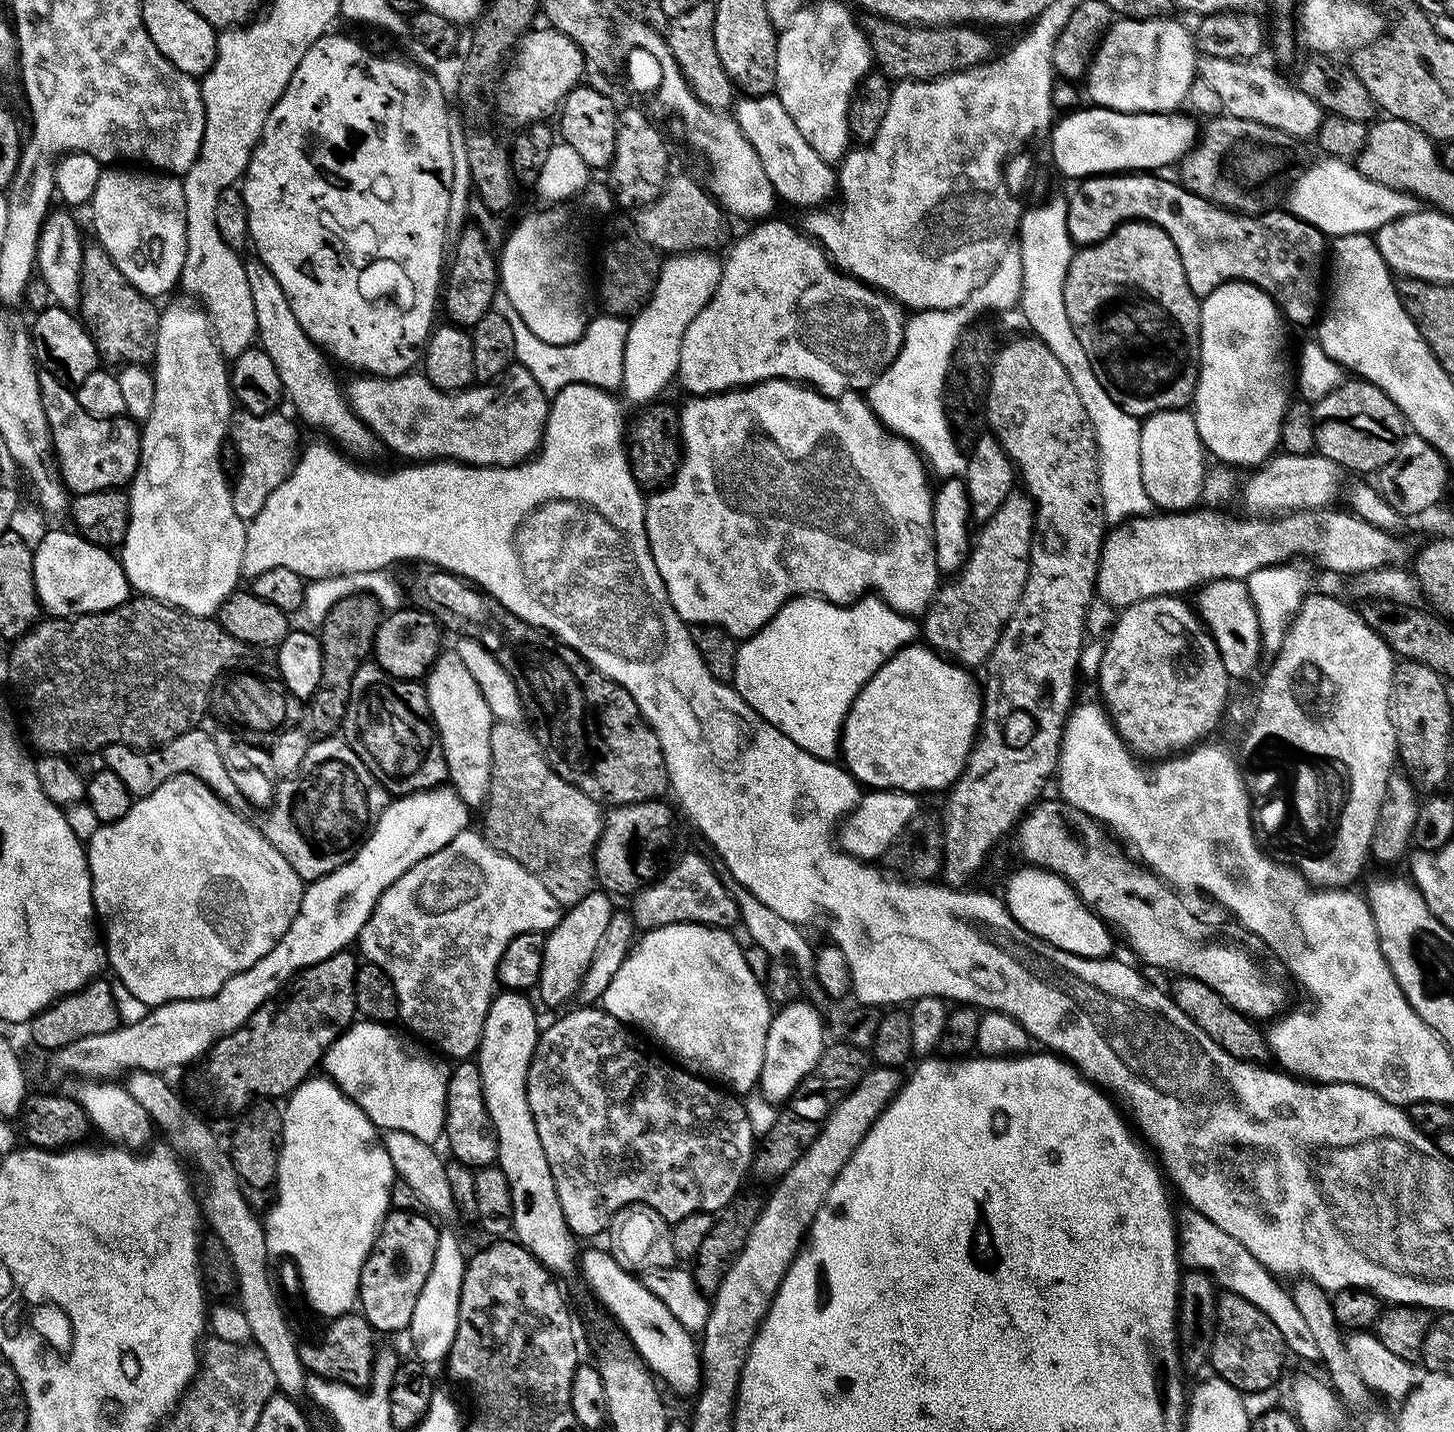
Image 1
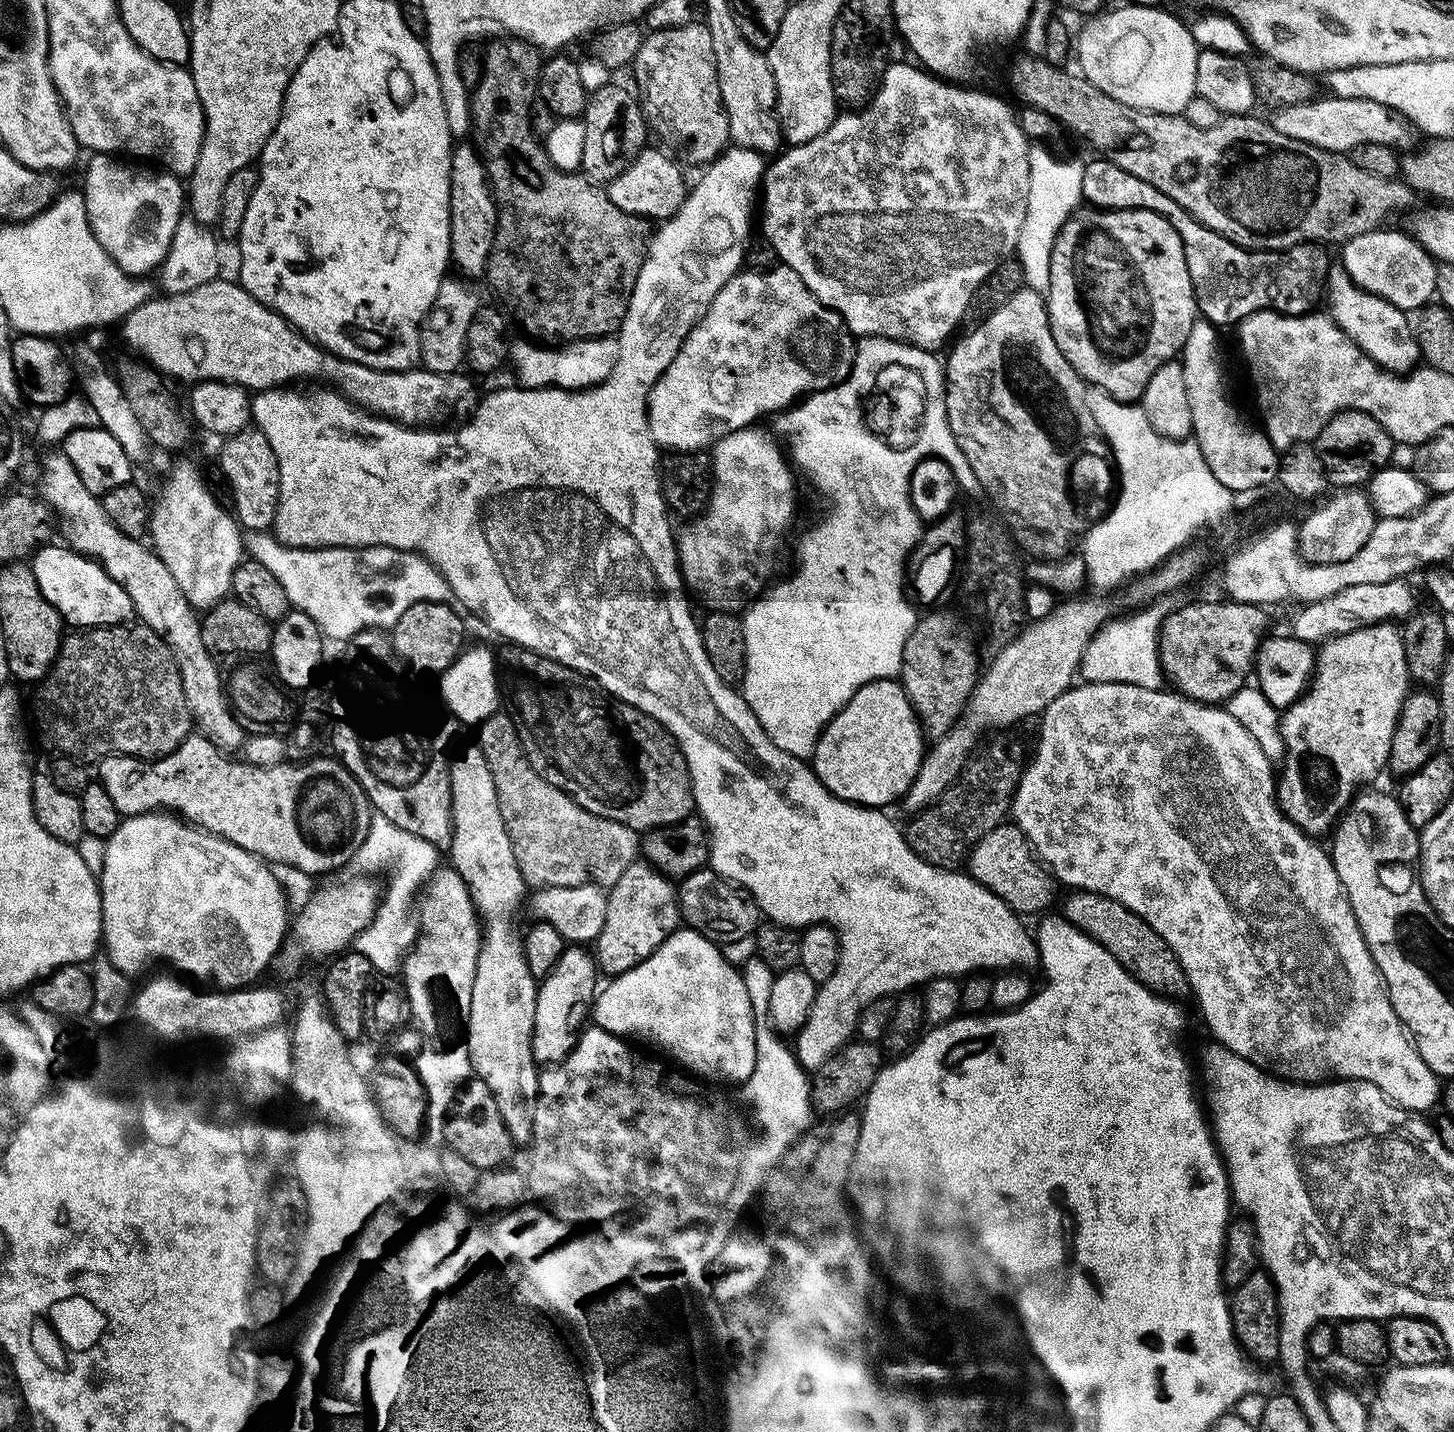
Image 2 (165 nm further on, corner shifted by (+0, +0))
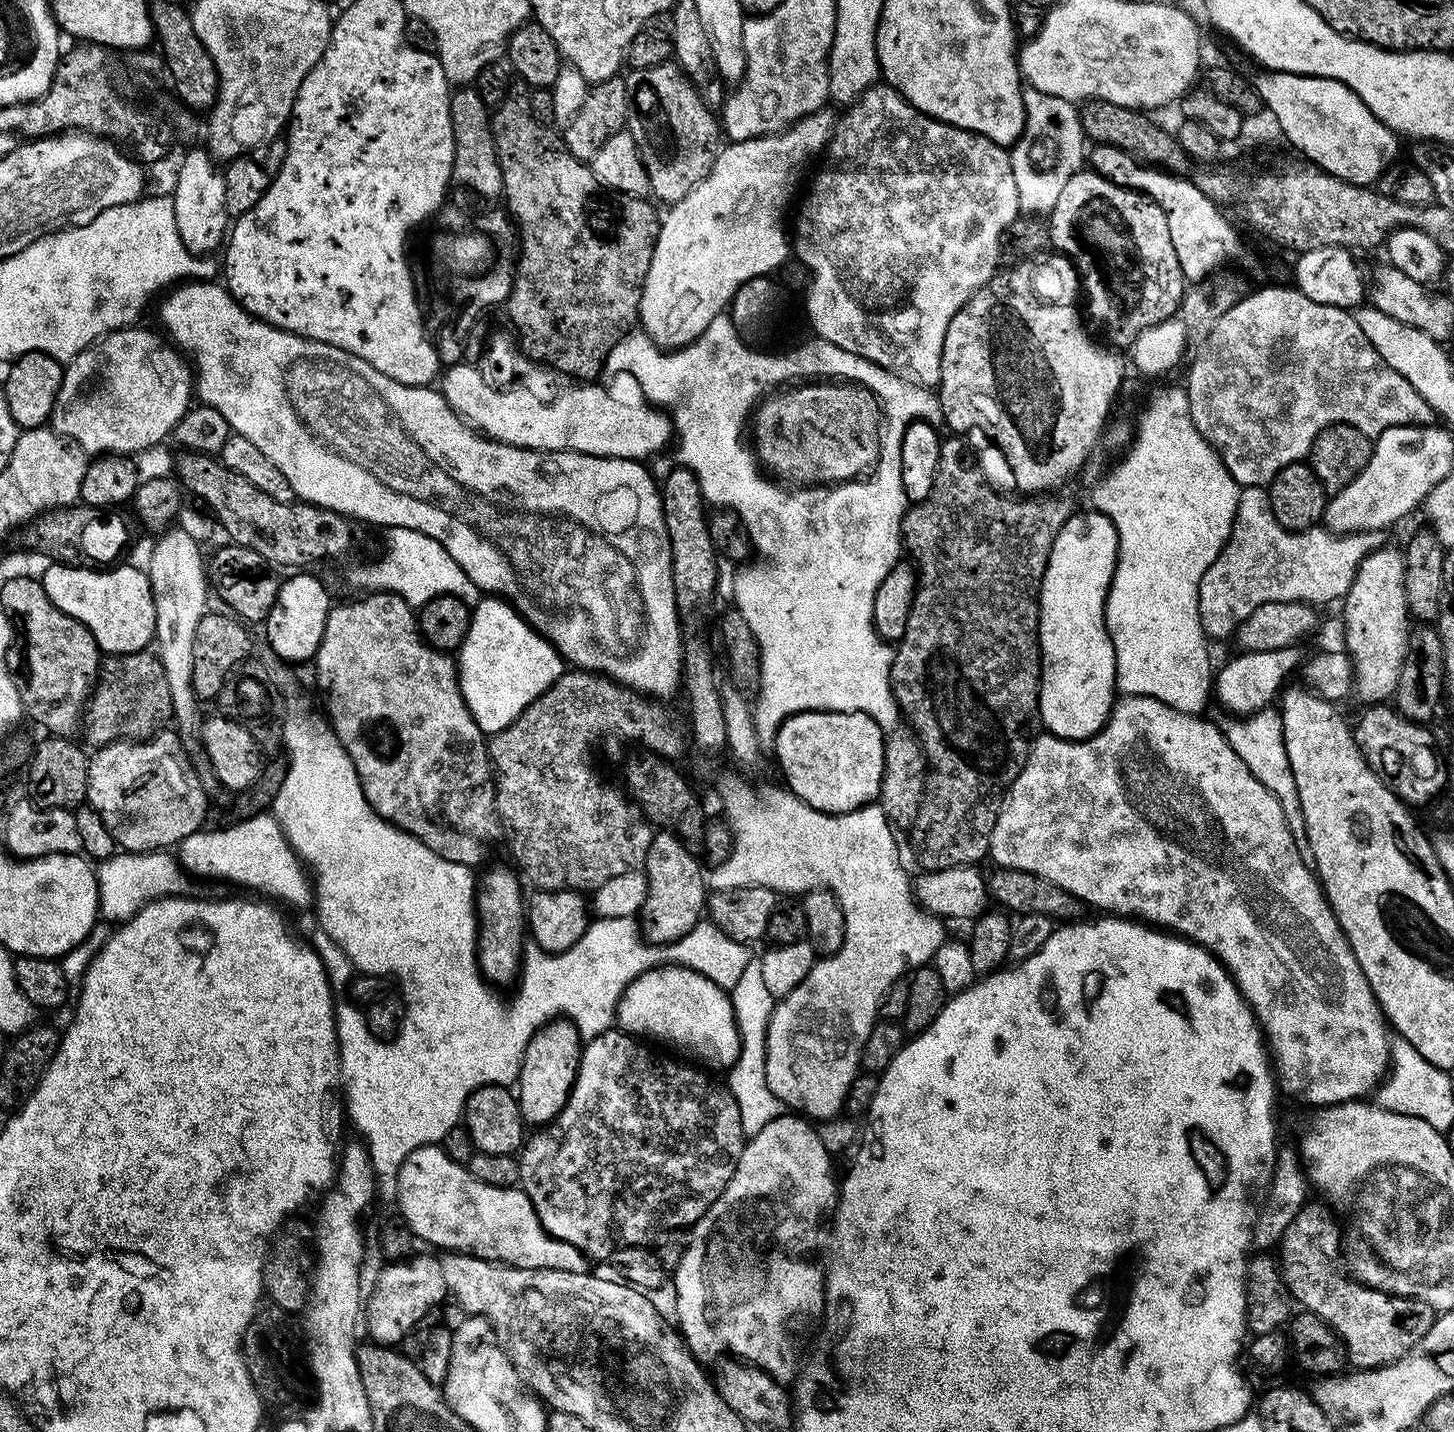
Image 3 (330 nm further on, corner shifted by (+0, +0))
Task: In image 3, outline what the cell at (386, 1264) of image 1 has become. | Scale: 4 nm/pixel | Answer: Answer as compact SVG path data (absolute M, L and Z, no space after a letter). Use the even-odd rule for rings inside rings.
M431 1254L415 1256L412 1260L401 1260L387 1265L389 1268L380 1276L376 1284L376 1293L371 1293L370 1307L366 1312L366 1328L372 1331L373 1341L384 1346L400 1346L400 1343L439 1306L444 1300L444 1295L449 1295L448 1279L444 1273L443 1263L435 1260Z

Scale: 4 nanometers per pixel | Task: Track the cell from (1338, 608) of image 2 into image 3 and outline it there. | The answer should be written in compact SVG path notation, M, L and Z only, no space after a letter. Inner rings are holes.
M1299 647L1291 648L1275 648L1274 650L1266 650L1265 652L1245 652L1241 651L1240 656L1236 656L1224 669L1217 671L1214 676L1214 696L1225 704L1224 708L1229 713L1235 714L1237 717L1251 716L1253 712L1262 711L1263 708L1269 707L1281 695L1282 689L1285 687L1288 675L1292 671L1299 669L1302 664L1302 656L1300 660Z

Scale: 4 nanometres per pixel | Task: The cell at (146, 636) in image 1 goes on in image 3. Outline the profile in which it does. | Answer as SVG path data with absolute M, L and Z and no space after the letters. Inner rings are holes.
M151 651L131 652L125 656L109 655L100 665L100 674L82 717L82 733L92 746L103 746L118 740L151 740L157 732L165 731L166 722L173 719L170 687L159 656Z

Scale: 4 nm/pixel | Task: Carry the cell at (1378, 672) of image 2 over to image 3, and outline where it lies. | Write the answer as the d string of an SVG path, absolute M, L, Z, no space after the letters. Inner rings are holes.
M1398 547L1380 548L1368 553L1356 569L1356 581L1350 586L1348 595L1342 601L1344 607L1344 644L1349 658L1352 660L1354 673L1354 692L1360 695L1365 705L1373 706L1388 702L1396 695L1398 678L1402 670L1402 662L1408 653L1408 634L1410 617L1406 606L1406 590L1404 589L1404 553Z

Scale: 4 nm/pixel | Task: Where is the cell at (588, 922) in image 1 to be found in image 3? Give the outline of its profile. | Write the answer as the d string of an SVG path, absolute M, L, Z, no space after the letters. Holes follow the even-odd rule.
M557 1018L535 1032L524 1047L524 1062L516 1077L514 1092L520 1116L528 1126L547 1126L566 1106L580 1065L582 1037L571 1023ZM536 1124L536 1125L532 1125Z

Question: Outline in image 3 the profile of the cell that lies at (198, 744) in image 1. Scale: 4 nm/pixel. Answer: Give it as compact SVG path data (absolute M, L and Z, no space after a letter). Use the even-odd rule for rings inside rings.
M175 731L172 732L157 732L151 740L139 742L118 740L97 747L89 755L87 807L94 809L102 818L102 822L106 822L106 830L110 830L117 845L125 852L168 850L173 847L171 844L176 844L179 840L187 841L205 827L208 792L197 769L188 761L188 756L180 745L181 737Z

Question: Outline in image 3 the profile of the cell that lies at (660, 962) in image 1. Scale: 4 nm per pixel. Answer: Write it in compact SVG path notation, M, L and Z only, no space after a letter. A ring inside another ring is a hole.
M665 964L644 972L626 986L616 1007L615 1023L623 1031L637 1037L653 1036L656 1040L665 1040L700 1060L708 1060L707 1067L728 1070L740 1053L740 1031L734 1018L732 997L725 989L719 988L708 976L679 964Z

